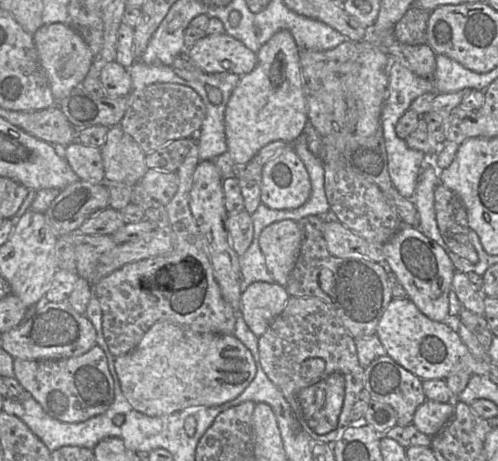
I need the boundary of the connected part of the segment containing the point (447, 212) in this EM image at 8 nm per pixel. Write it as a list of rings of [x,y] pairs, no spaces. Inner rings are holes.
[[[439,184],[434,191],[434,210],[439,232],[449,249],[470,263],[477,263],[479,258],[468,236],[471,229],[462,200]]]

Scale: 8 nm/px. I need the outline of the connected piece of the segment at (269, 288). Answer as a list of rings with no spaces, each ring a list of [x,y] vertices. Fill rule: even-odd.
[[[252,283],[242,292],[239,316],[260,337],[285,309],[289,297],[285,287],[276,283]]]

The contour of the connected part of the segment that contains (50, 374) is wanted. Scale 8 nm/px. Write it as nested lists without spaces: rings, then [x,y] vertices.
[[[97,345],[83,355],[56,360],[14,359],[14,377],[50,417],[65,423],[79,423],[105,413],[115,392],[107,357]]]

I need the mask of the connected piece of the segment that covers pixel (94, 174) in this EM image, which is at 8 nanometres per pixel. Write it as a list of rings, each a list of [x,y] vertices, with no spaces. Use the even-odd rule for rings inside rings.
[[[73,142],[65,149],[65,159],[81,180],[103,184],[104,165],[100,148]]]

